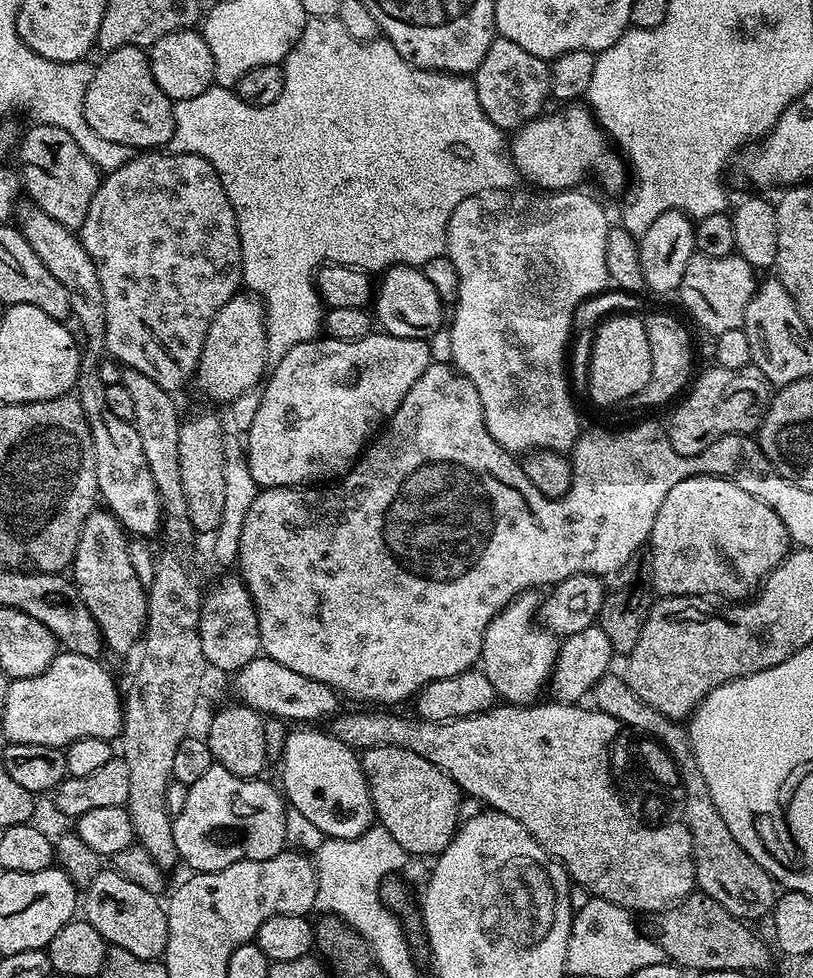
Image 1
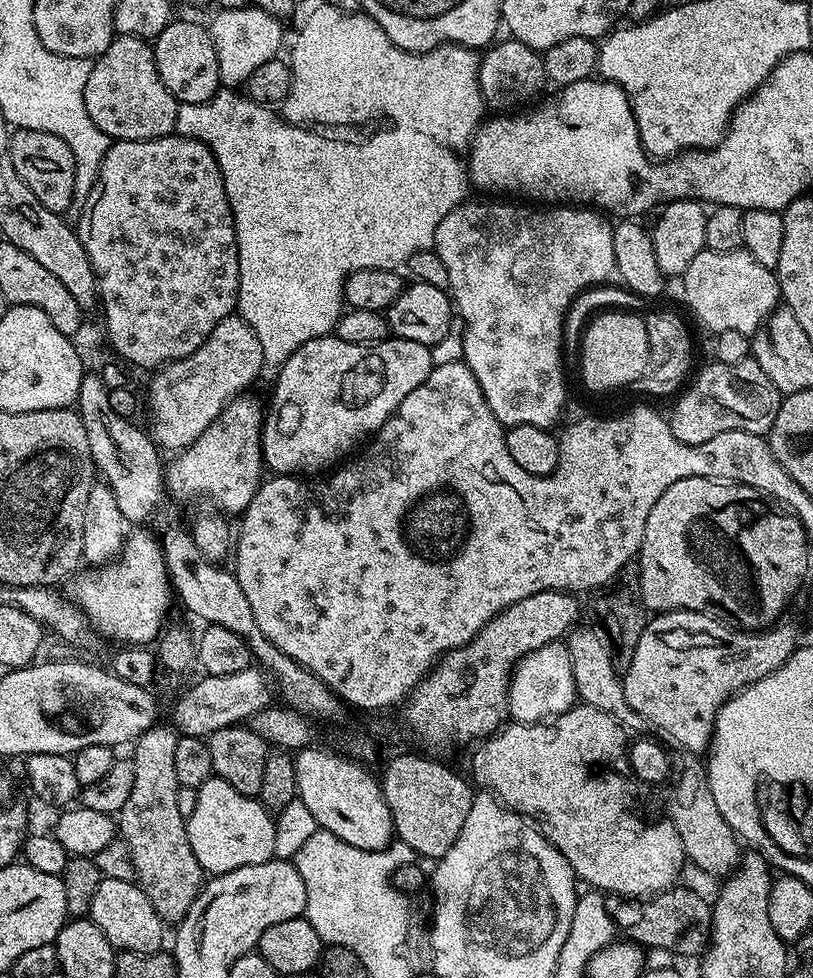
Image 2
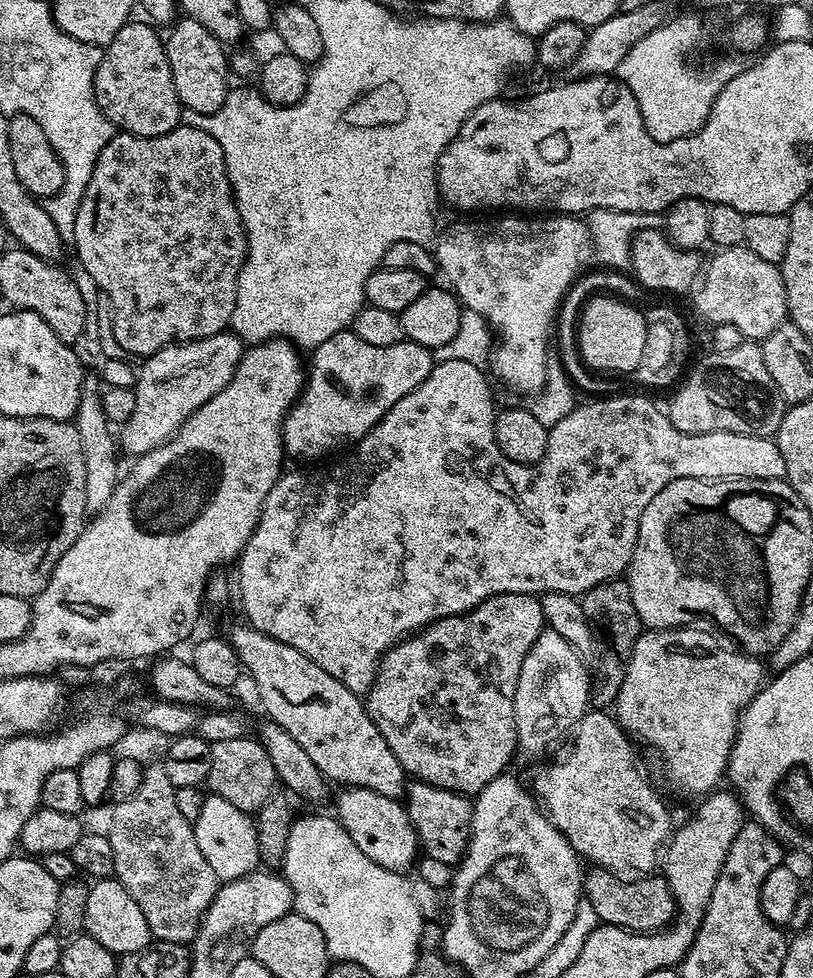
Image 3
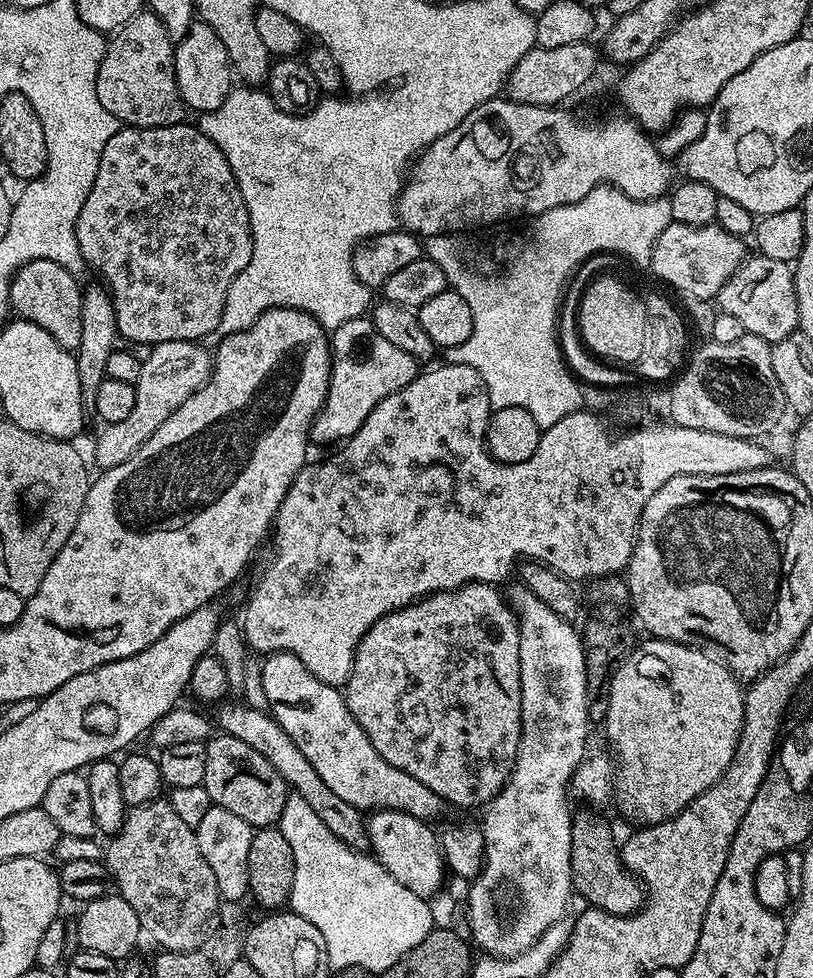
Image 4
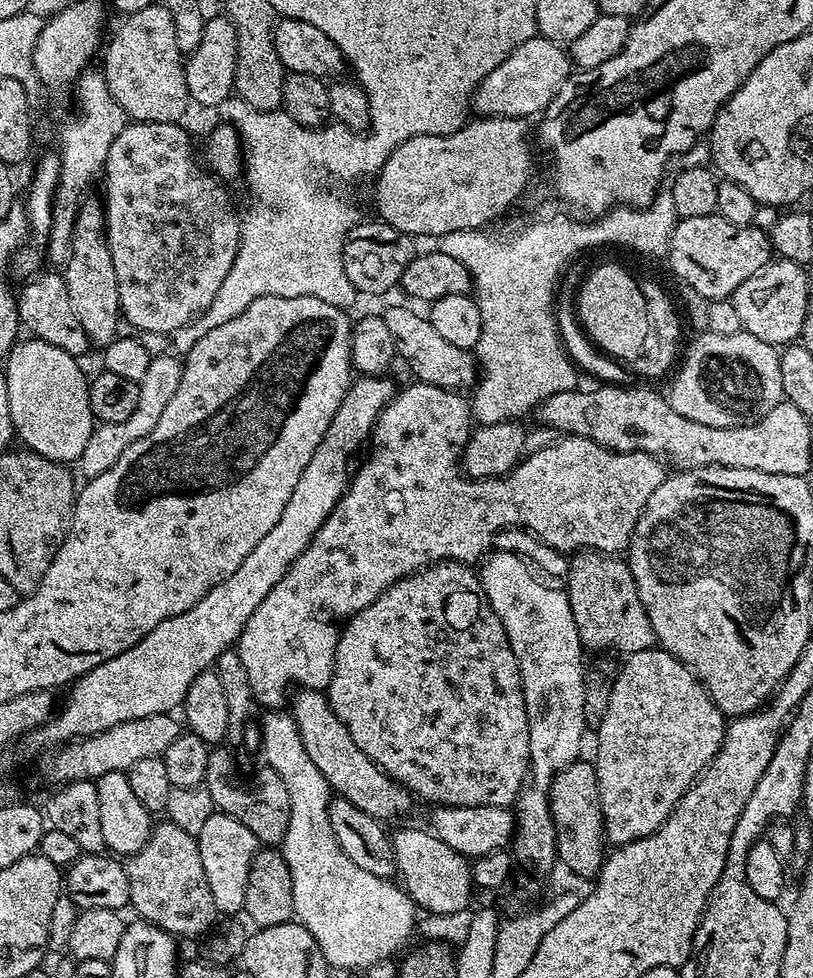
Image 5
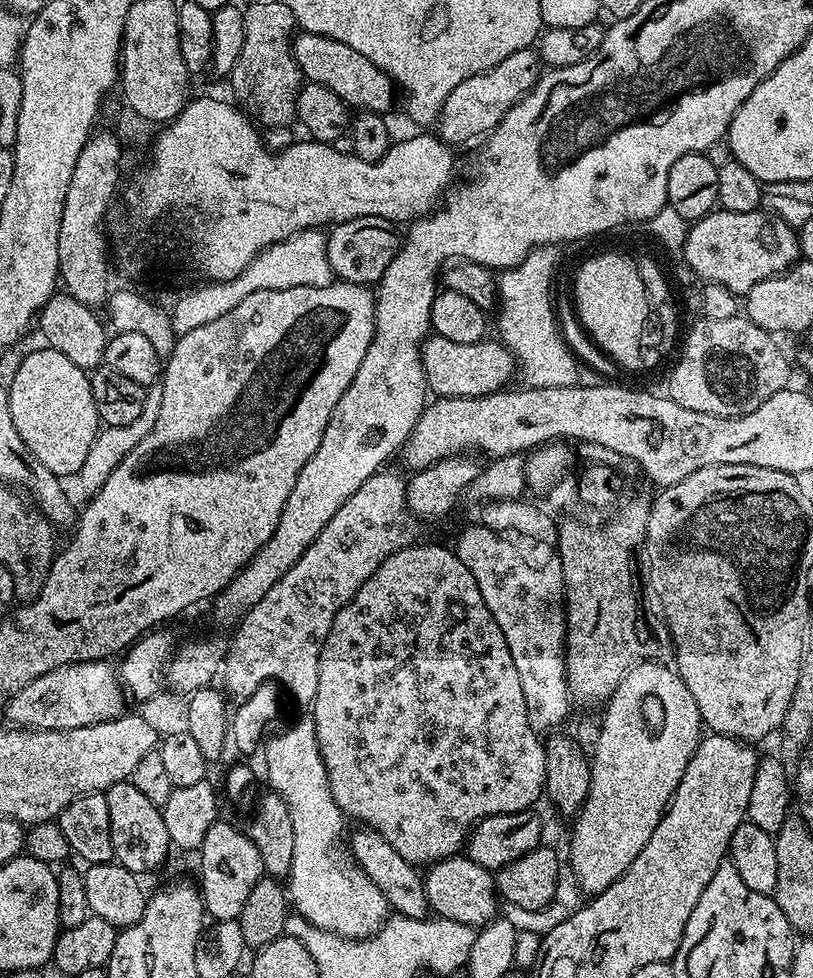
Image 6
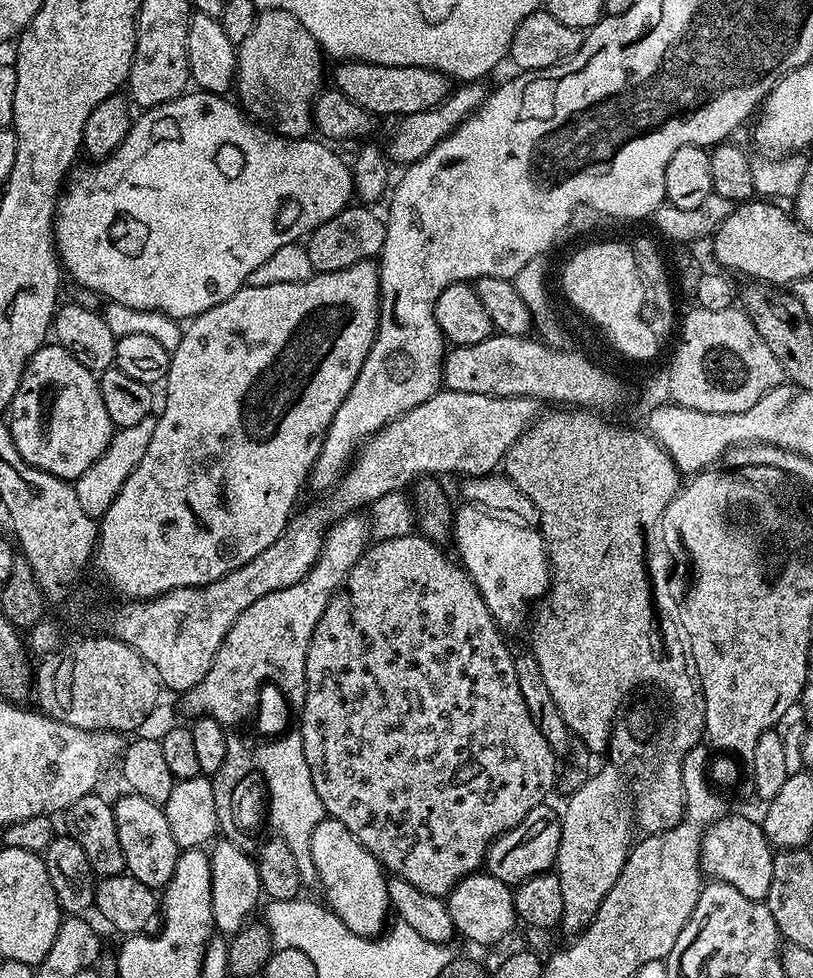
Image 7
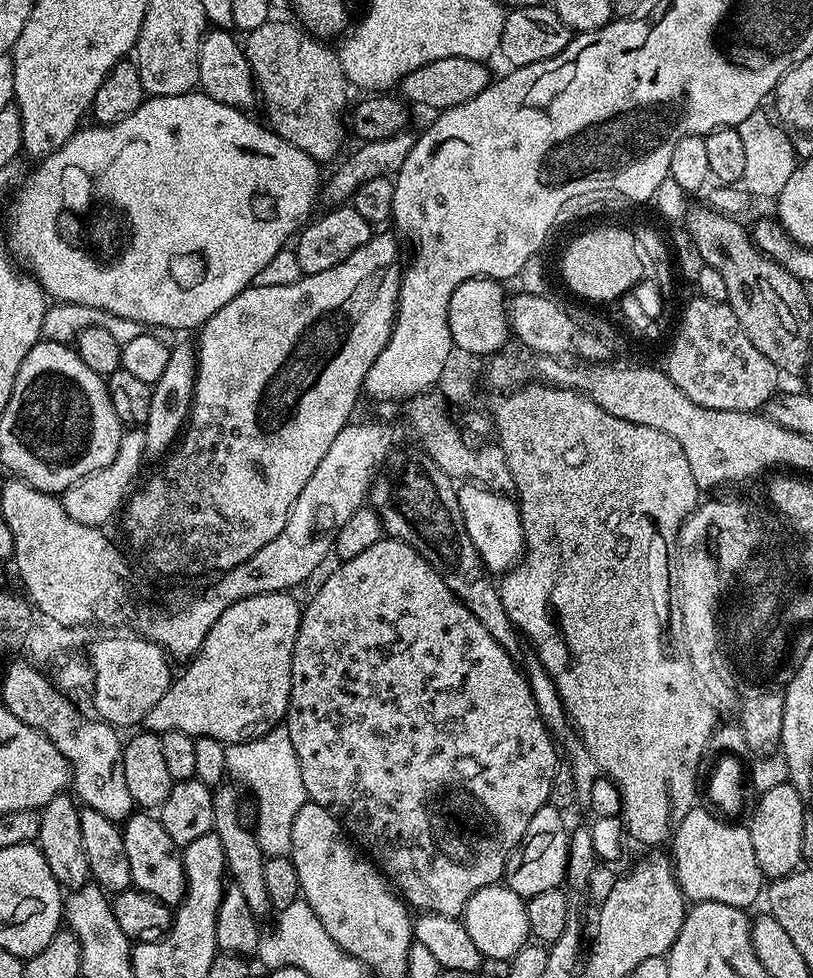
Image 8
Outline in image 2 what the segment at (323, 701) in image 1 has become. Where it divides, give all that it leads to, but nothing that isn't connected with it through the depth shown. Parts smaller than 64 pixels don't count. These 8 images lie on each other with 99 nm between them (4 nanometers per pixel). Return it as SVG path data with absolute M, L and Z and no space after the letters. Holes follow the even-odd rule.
M259 667L238 670L238 674L221 676L201 675L197 684L192 684L176 700L172 708L172 720L180 736L207 738L223 728L231 728L247 722L258 710L269 707L274 700L274 688L269 677Z

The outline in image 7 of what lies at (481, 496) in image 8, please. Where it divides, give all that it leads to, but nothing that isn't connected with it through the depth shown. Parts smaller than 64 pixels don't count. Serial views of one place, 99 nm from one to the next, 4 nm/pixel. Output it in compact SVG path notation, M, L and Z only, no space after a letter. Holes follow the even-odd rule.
M465 503L455 509L450 536L456 539L455 555L459 563L474 582L478 594L482 594L482 602L486 602L497 625L504 630L518 627L524 615L526 620L533 605L548 591L550 573L544 537L535 527Z

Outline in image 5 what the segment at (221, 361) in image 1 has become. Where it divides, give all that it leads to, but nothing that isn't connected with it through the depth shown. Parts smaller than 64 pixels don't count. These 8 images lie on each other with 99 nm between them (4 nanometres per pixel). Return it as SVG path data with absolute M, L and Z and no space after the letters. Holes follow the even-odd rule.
M153 355L150 367L146 369L146 375L139 383L138 406L134 406L134 414L130 414L126 422L97 423L93 427L78 461L78 467L85 481L98 478L98 474L106 474L106 470L110 470L110 466L114 466L114 462L118 462L118 458L126 454L130 445L138 442L138 438L146 438L146 434L150 434L150 430L158 426L158 418L162 418L162 410L166 410L166 402L170 402L170 398L174 398L174 390L178 390L183 369L183 363L179 359L175 360L172 356Z

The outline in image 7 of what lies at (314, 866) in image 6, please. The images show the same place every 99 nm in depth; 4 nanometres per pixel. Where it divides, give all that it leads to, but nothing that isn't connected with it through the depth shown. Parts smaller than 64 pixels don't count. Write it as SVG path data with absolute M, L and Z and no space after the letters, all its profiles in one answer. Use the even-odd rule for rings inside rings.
M288 730L283 735L269 739L259 749L255 749L255 767L268 786L268 816L270 824L277 828L279 839L290 846L294 858L302 862L310 861L310 834L326 818L322 798L314 790L310 778L310 766L306 766L306 754L302 750L299 731Z

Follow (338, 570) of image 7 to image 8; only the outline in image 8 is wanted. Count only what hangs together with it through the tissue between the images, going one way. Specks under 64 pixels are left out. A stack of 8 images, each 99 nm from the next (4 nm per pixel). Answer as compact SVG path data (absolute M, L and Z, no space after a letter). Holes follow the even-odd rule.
M263 592L262 594L254 594L250 598L242 598L238 602L231 604L226 610L222 610L222 618L218 618L218 622L214 622L214 626L210 626L210 634L206 634L200 651L191 660L187 661L185 668L188 669L181 676L179 673L166 690L166 694L162 694L162 698L158 698L158 702L151 708L150 714L146 714L146 718L142 721L143 727L147 731L157 734L169 732L170 730L178 730L182 734L193 738L198 736L218 738L218 742L222 742L225 746L241 744L247 740L256 740L259 736L266 735L270 729L277 727L288 714L294 642L298 638L298 626L300 625L300 613L302 611L301 601L296 601L292 596L295 595L289 594L288 592Z

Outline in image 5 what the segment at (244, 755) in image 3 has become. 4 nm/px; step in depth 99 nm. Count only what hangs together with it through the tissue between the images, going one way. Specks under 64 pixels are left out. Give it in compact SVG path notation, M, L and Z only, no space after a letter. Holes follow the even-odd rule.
M224 746L213 747L206 758L203 787L210 790L216 811L238 818L238 822L242 822L242 826L246 826L261 845L283 845L290 826L290 794L286 791L286 782L282 782L275 770L267 766L257 767L248 775L241 774L235 755L227 750Z

